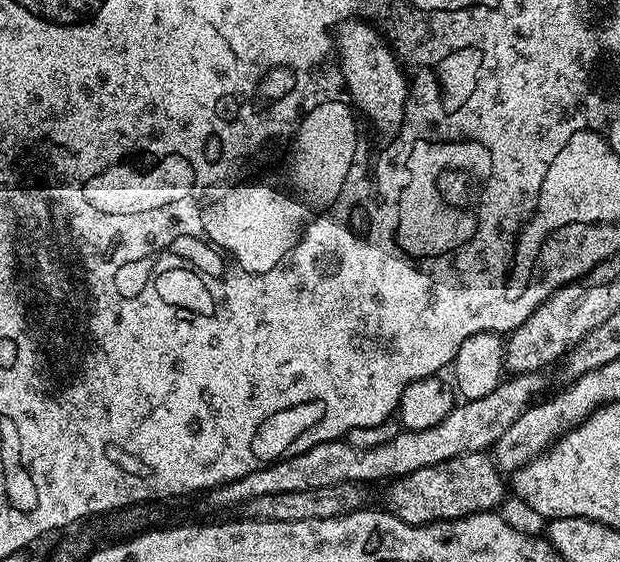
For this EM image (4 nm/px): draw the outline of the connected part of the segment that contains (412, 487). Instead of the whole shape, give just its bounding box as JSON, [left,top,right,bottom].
[383,451,505,525]

